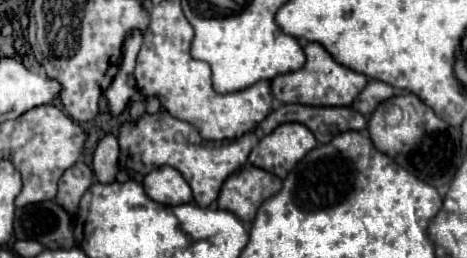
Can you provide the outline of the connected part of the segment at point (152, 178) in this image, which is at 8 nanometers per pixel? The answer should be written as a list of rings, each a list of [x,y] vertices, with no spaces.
[[[162,166],[152,170],[144,178],[144,190],[148,192],[148,196],[152,196],[152,200],[160,204],[176,206],[176,204],[192,202],[192,190],[188,182],[172,166]]]

